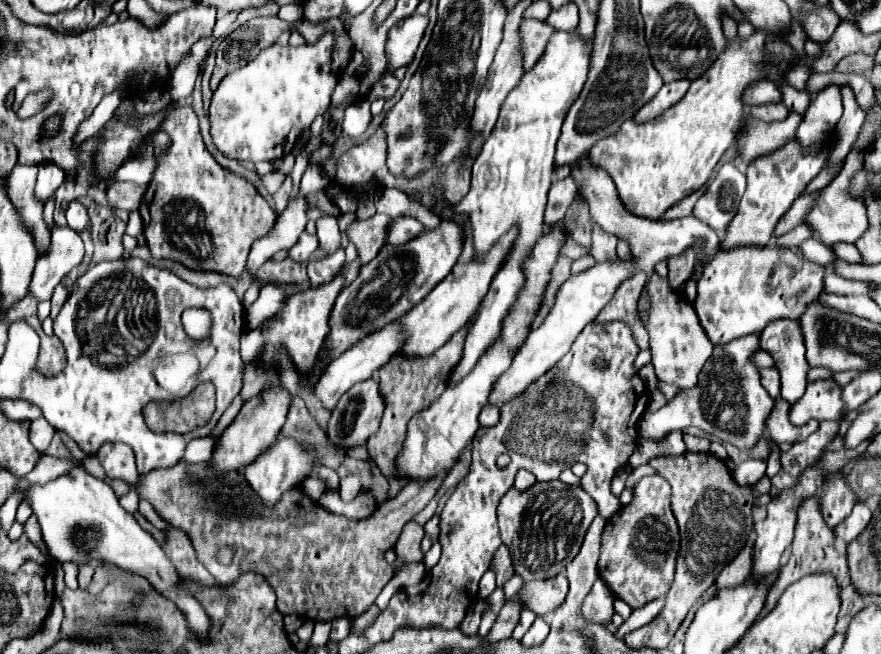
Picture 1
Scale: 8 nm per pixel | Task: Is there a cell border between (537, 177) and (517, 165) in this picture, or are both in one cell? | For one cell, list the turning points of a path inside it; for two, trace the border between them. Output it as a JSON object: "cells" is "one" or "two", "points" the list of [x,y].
{"cells":"one","points":[[523,189]]}

